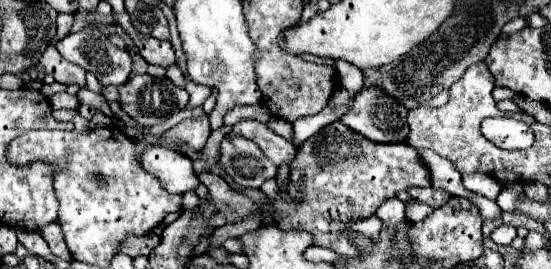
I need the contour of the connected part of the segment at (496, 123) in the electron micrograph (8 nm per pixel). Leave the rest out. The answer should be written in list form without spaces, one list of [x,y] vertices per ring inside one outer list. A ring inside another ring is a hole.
[[[488,117],[480,126],[483,134],[491,134],[491,141],[501,149],[527,149],[533,145],[535,135],[531,127],[513,117]]]

